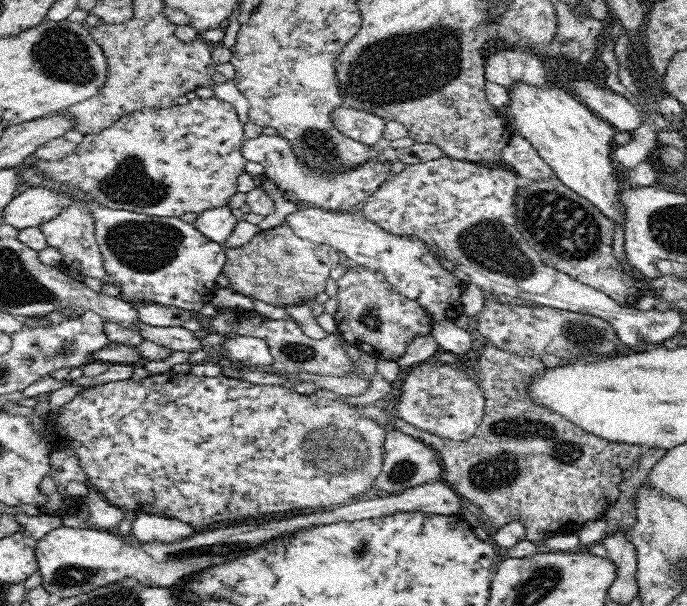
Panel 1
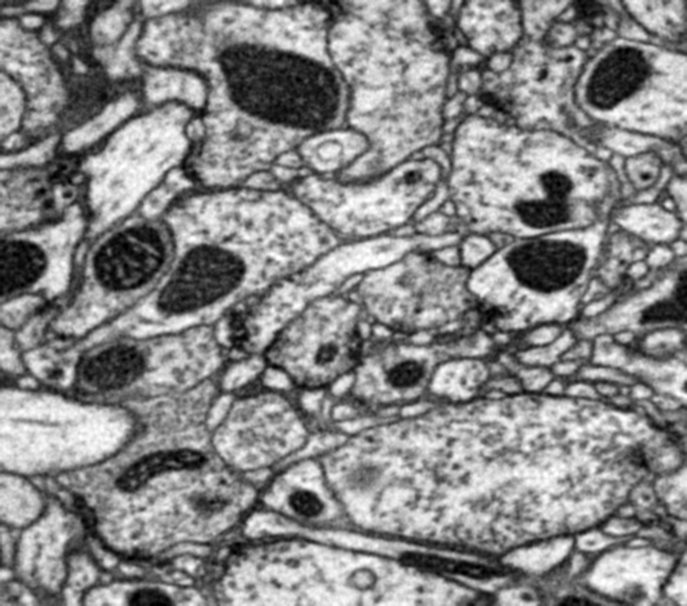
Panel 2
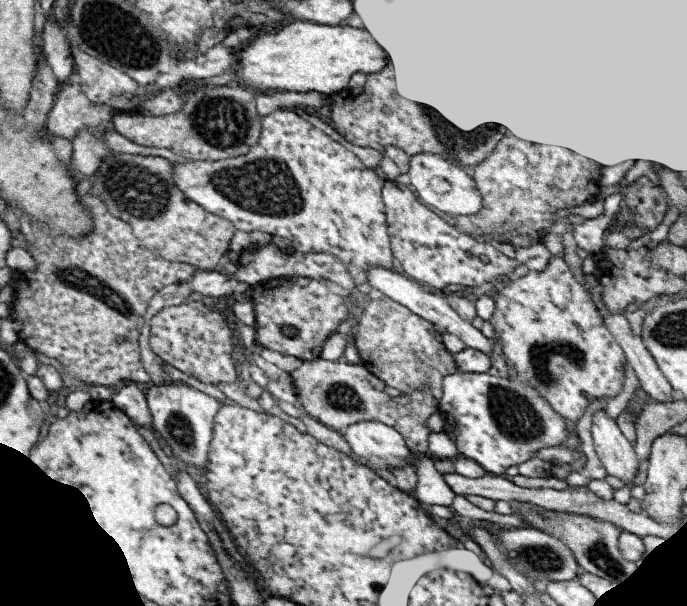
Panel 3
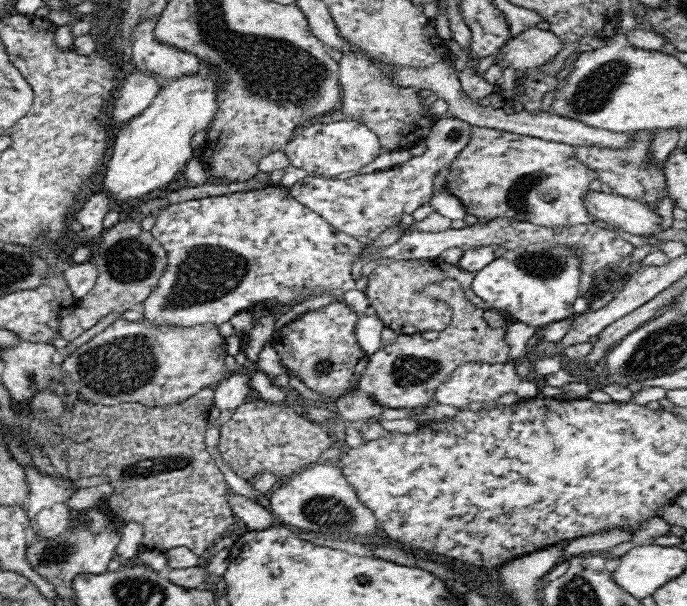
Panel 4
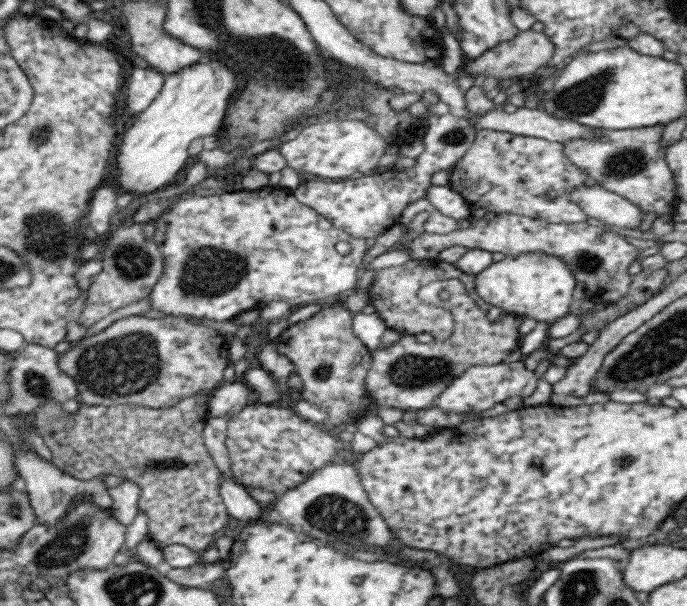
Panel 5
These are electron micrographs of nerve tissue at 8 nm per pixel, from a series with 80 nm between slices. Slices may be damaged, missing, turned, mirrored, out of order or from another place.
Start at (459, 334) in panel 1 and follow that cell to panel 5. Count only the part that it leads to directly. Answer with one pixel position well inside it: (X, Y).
(228, 400)

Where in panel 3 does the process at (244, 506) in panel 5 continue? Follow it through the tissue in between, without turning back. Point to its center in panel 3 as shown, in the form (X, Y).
(130, 398)

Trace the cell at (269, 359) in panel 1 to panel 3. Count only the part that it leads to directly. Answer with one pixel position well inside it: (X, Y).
(376, 442)

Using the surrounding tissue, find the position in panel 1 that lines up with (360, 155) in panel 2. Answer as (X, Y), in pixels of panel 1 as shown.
(330, 129)

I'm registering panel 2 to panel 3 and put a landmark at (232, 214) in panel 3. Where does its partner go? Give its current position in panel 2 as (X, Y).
(202, 317)

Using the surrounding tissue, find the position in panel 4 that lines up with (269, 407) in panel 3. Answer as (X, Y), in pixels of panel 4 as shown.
(363, 430)

